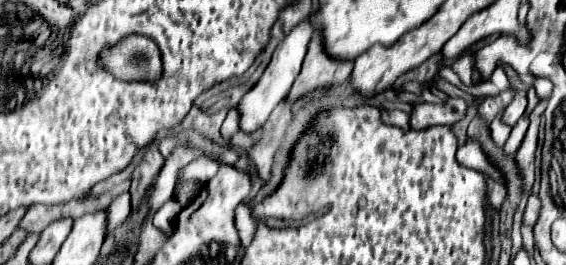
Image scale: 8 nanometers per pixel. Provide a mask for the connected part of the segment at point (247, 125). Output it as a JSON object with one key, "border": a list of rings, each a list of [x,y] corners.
{"border":[[[309,22],[297,24],[297,26],[285,36],[285,40],[275,48],[273,58],[271,58],[271,62],[267,64],[267,68],[265,68],[263,76],[259,78],[259,82],[239,100],[239,104],[237,104],[237,110],[239,110],[239,126],[241,126],[241,130],[243,130],[245,134],[251,134],[251,132],[259,130],[259,128],[265,124],[265,120],[269,118],[271,110],[287,96],[293,80],[297,78],[297,74],[299,74],[299,70],[301,70],[301,64],[303,64],[303,58],[305,58],[305,52],[307,52],[307,44],[309,44],[309,40],[311,40],[311,34],[313,34],[313,32],[311,32],[311,24],[309,24]]]}

